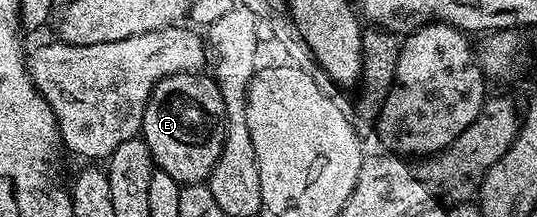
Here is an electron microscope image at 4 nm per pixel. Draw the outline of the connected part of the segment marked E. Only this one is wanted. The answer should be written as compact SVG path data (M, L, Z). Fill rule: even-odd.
M182 72L169 76L151 91L145 106L141 139L147 143L156 169L182 186L202 184L210 177L214 166L209 166L209 158L216 158L217 150L191 150L191 134L195 128L203 126L211 112L223 115L223 99L215 85L215 77L203 72Z

